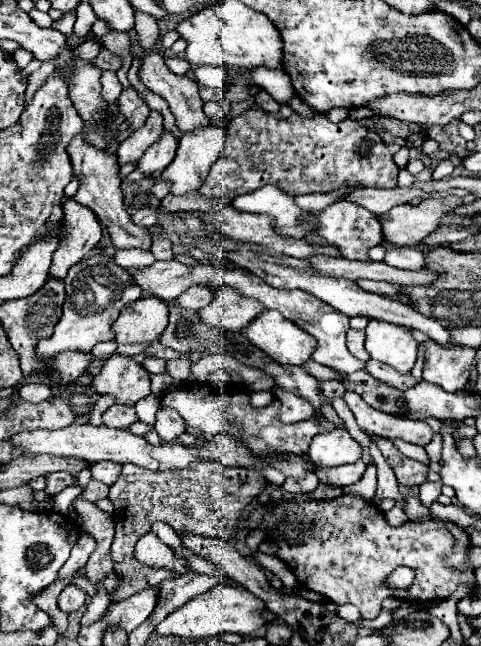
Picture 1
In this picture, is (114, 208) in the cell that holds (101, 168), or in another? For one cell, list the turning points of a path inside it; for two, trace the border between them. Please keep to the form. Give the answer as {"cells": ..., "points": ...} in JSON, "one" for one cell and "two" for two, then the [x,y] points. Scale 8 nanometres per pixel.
{"cells":"one","points":[[108,188]]}

